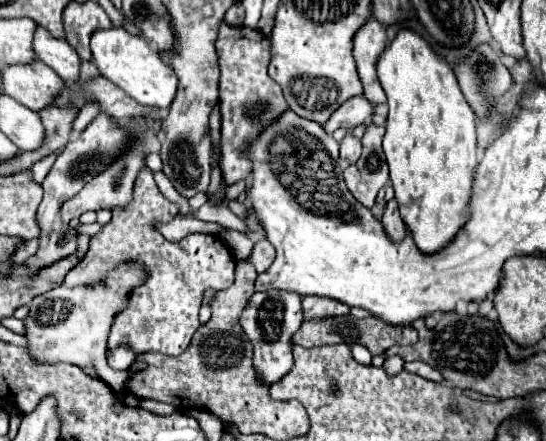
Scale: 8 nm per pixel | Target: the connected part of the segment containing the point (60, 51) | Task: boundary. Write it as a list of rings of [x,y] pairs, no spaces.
[[[38,25],[34,31],[34,53],[50,69],[54,69],[64,81],[78,81],[80,57],[68,45],[66,39],[56,39]]]

